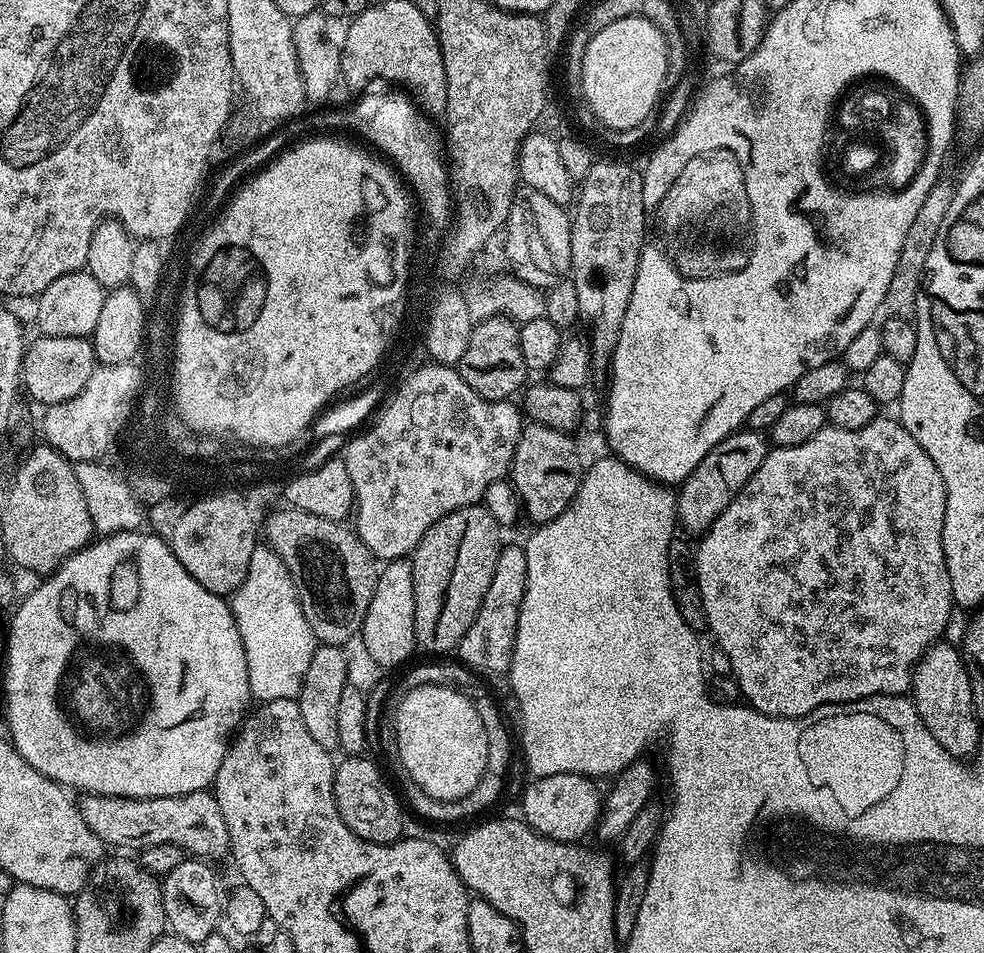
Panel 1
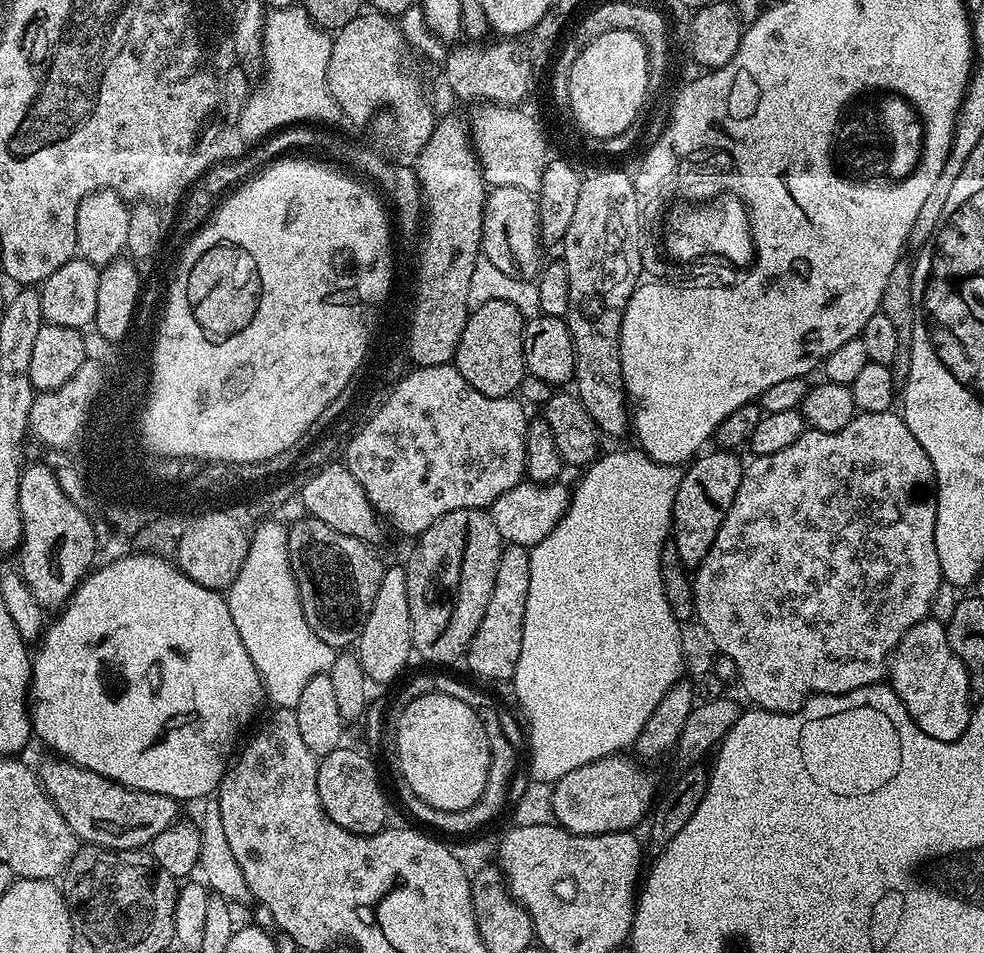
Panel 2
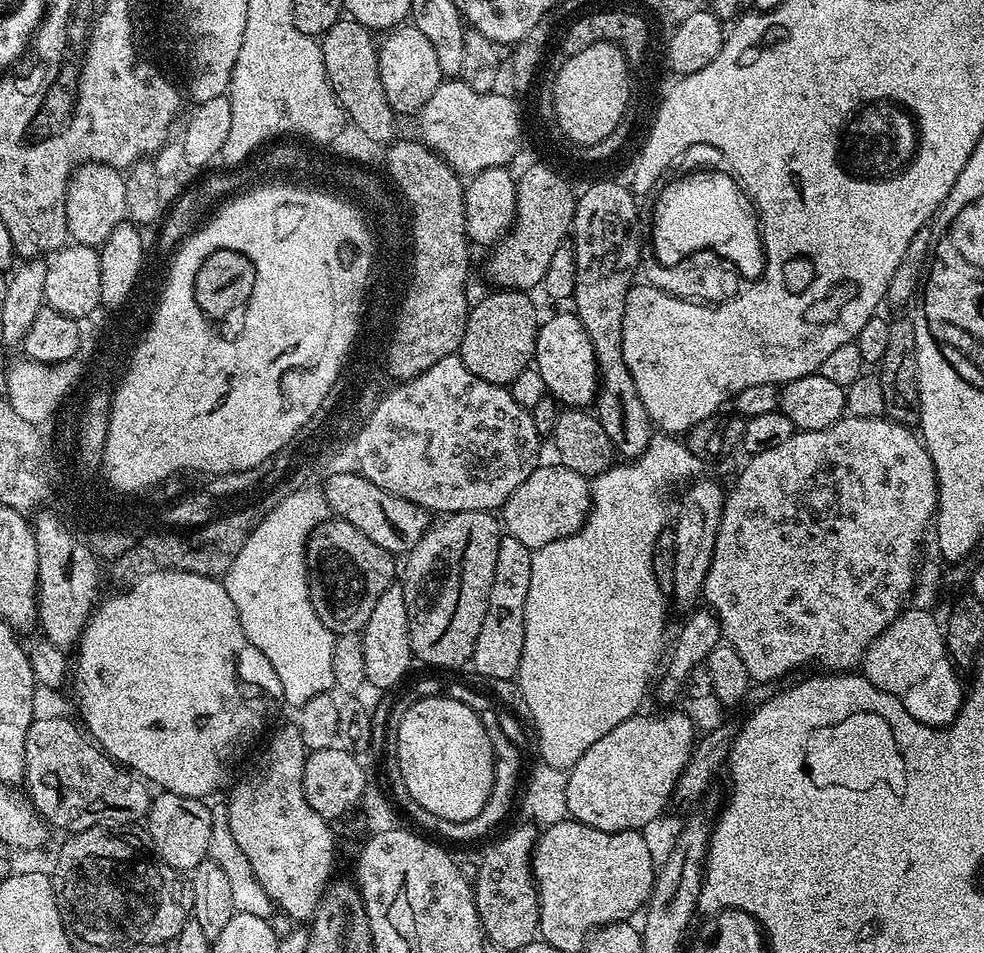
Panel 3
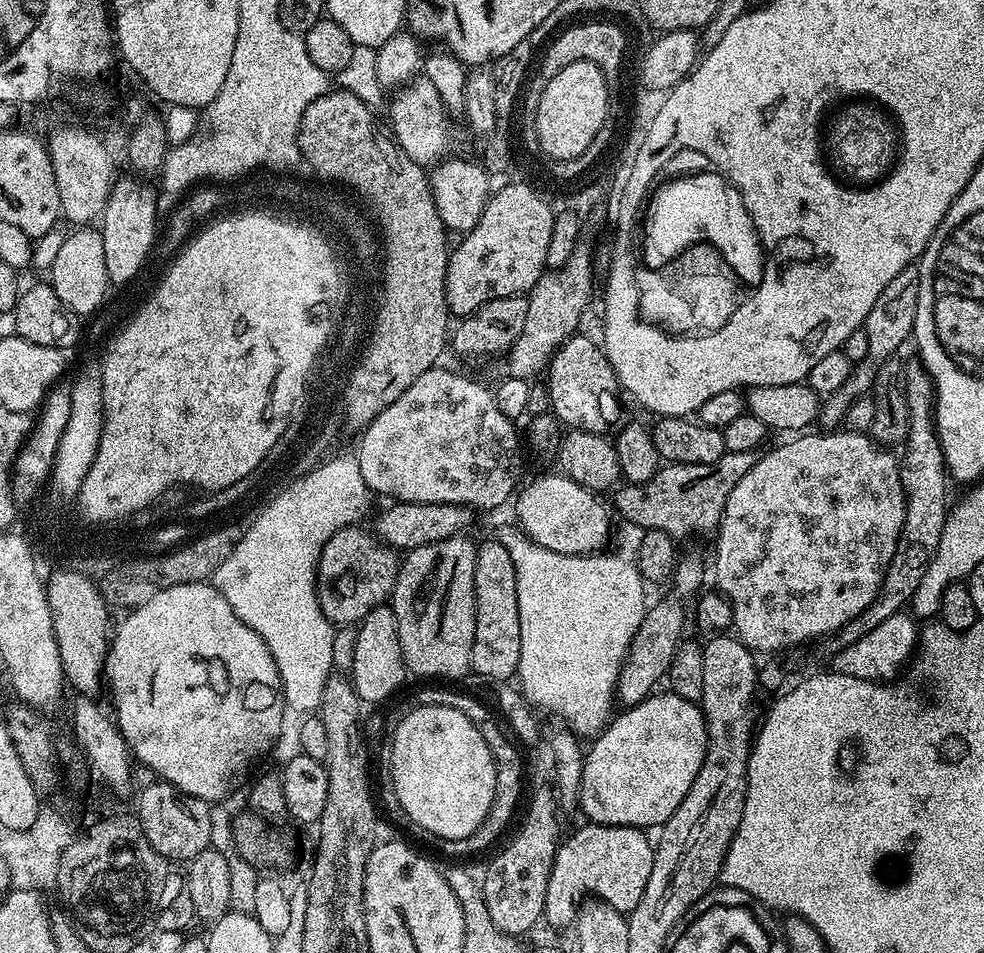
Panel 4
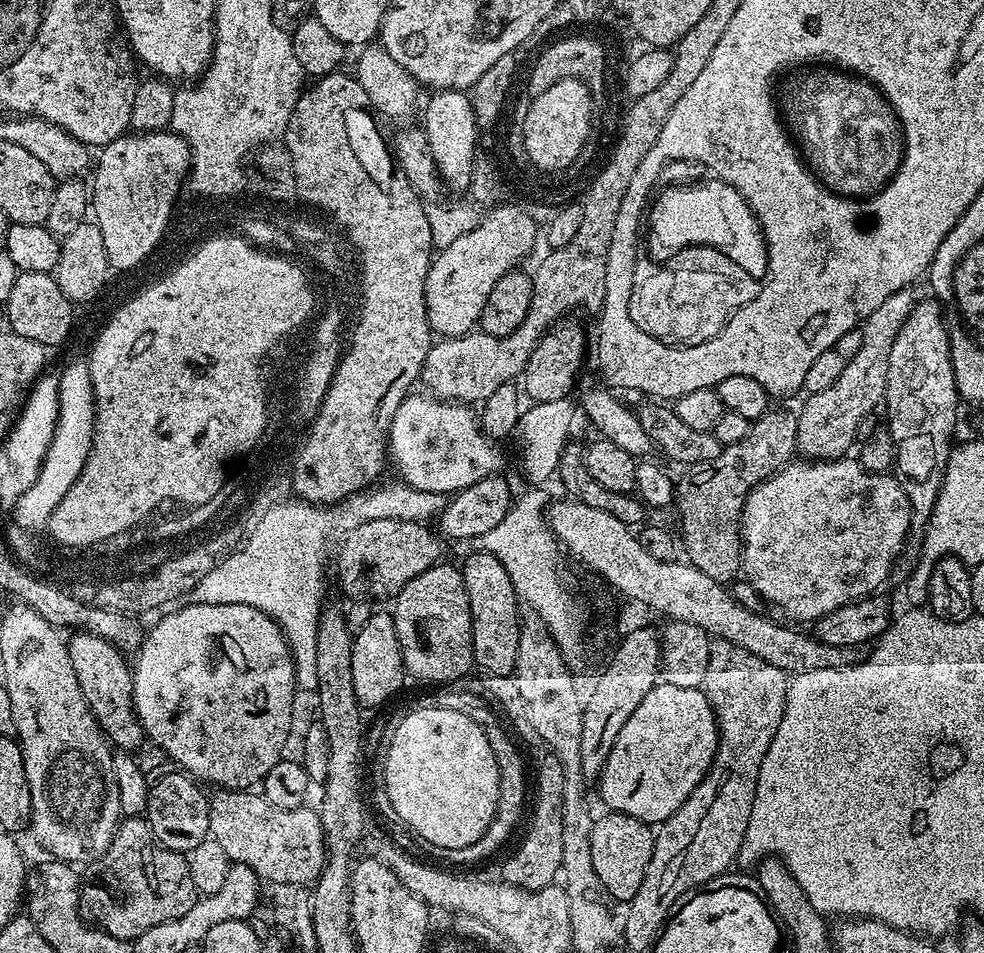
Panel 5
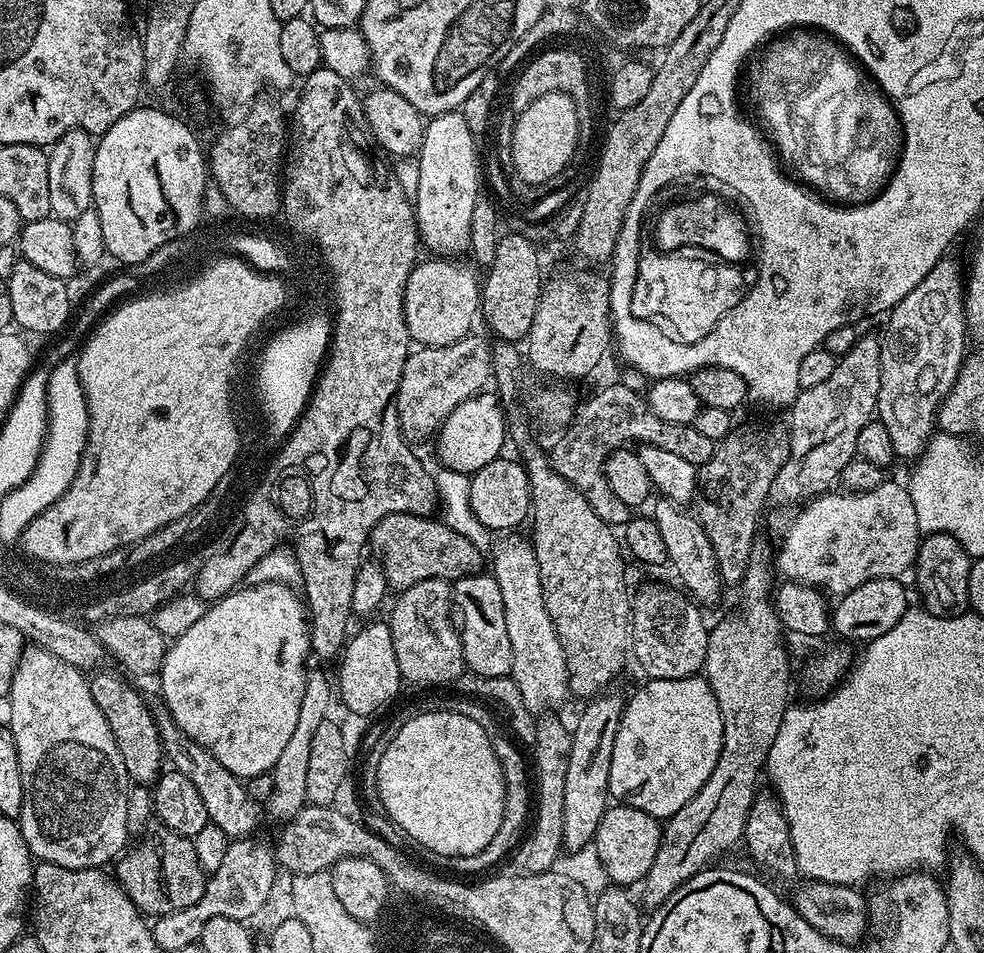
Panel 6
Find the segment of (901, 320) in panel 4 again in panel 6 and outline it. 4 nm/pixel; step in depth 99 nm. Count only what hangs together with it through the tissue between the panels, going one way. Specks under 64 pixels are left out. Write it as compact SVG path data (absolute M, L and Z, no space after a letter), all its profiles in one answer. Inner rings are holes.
M861 335L856 344L837 359L834 374L826 378L826 382L818 386L803 389L796 396L796 401L790 405L792 417L786 420L789 432L789 457L785 465L774 478L771 499L785 500L788 504L799 505L801 502L812 500L821 493L829 491L839 481L846 462L856 456L858 434L862 426L876 416L876 403L878 402L878 386L880 385L880 342L874 335Z

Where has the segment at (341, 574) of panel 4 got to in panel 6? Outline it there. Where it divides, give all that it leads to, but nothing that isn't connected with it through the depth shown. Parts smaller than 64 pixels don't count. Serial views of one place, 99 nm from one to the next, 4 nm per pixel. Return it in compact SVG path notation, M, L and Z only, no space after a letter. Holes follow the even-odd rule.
M409 512L390 514L386 518L382 518L382 522L378 522L378 526L374 526L370 537L371 551L374 550L380 555L378 563L388 579L388 587L397 593L404 592L410 586L414 586L426 578L455 582L467 576L477 575L483 569L480 568L483 564L485 567L486 556L485 553L484 556L480 553L480 548L476 543L477 541L473 538L462 538L462 534L458 534L458 530L450 530L450 526L446 526L439 518L415 516Z

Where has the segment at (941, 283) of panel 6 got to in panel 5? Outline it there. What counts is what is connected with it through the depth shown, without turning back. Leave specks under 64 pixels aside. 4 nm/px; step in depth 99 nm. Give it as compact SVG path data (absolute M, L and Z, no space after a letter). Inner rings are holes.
M921 299L914 306L914 310L910 310L910 318L902 322L902 330L898 330L898 338L894 338L894 347L890 350L890 370L886 370L886 394L882 405L883 411L888 411L886 427L896 447L894 475L902 486L907 501L910 502L911 526L909 531L916 538L921 537L928 524L934 503L937 502L937 496L940 493L948 453L954 447L952 431L956 428L956 404L958 405L954 366L950 358L946 313L939 300L927 299Z

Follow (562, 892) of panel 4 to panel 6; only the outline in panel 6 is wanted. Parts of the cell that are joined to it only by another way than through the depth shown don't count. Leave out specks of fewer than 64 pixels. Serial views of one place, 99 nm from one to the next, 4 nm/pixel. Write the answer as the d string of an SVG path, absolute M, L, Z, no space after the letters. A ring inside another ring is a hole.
M619 802L607 808L596 831L594 849L605 874L612 879L609 881L616 886L639 885L658 854L661 835L662 824L657 817Z

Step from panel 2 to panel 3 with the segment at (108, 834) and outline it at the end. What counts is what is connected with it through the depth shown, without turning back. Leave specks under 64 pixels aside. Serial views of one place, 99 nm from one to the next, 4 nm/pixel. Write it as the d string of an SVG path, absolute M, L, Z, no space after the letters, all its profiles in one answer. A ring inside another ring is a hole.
M37 715L26 734L26 770L24 784L26 795L32 801L41 820L53 829L61 828L64 834L91 828L116 828L132 826L135 820L143 821L152 804L153 793L143 779L137 778L127 768L105 756L99 747L75 723L60 716Z

